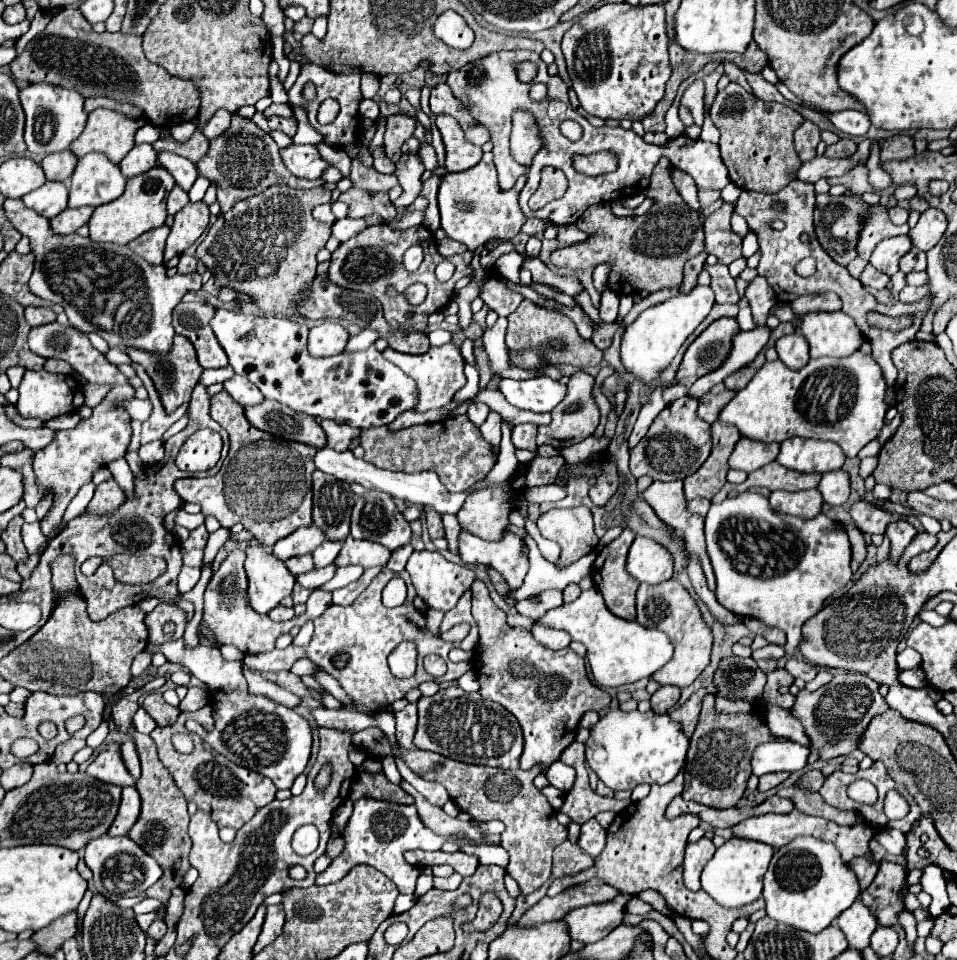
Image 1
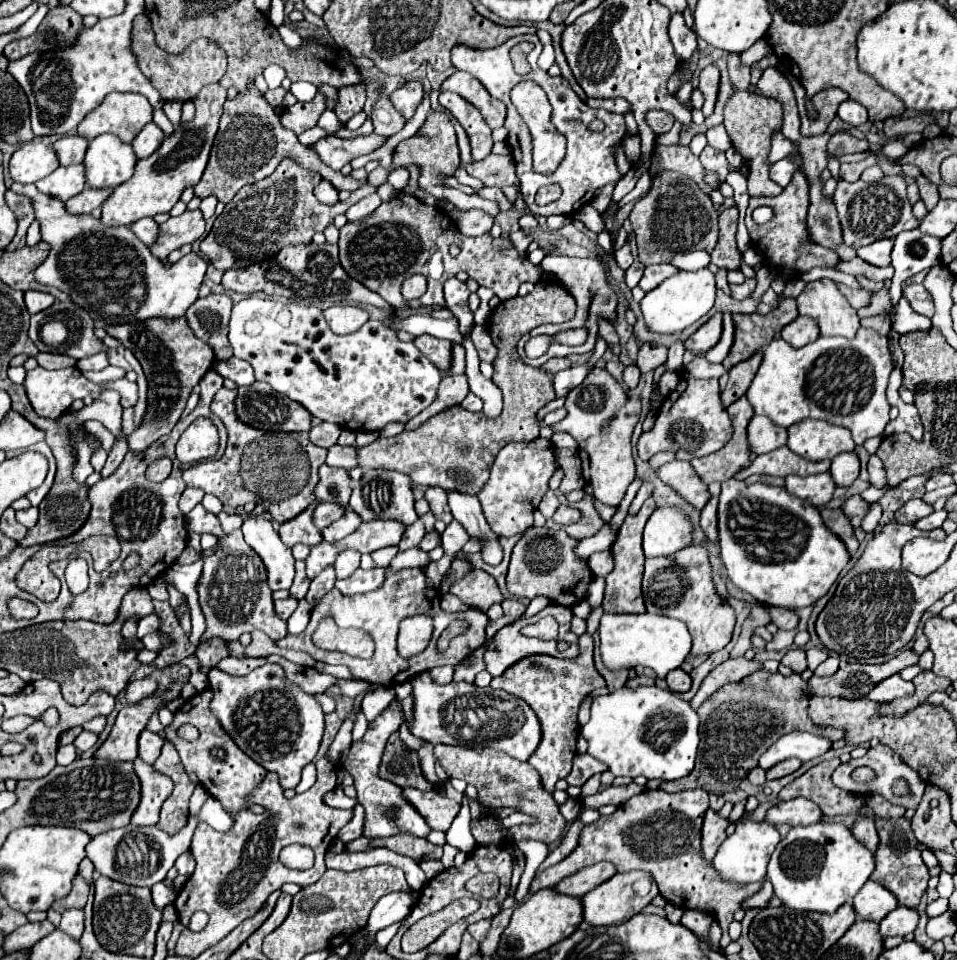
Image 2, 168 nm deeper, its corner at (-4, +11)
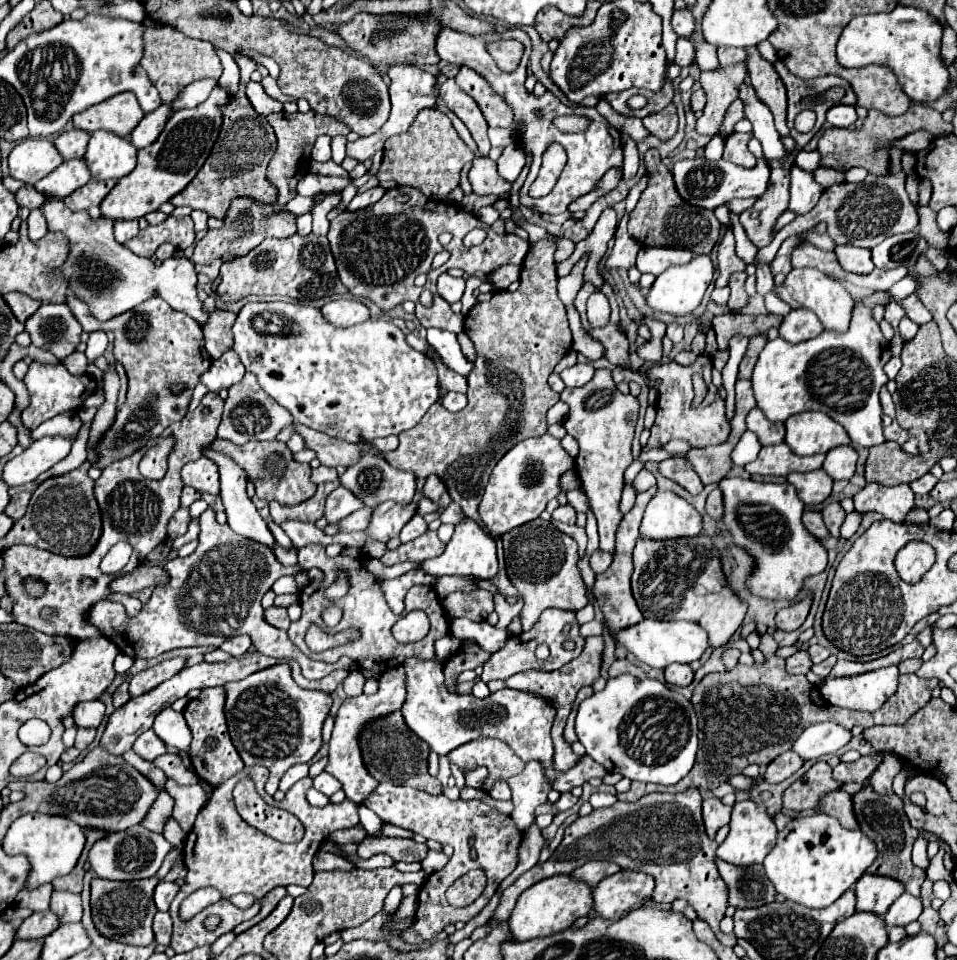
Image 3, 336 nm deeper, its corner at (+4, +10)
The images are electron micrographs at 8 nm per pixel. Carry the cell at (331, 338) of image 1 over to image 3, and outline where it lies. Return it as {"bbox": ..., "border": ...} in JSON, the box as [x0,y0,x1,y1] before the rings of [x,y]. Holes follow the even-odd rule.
{"bbox":[321,298,369,328],"border":[[[357,298],[333,300],[333,302],[325,304],[321,308],[321,312],[333,326],[343,326],[343,328],[369,320],[369,308]]]}

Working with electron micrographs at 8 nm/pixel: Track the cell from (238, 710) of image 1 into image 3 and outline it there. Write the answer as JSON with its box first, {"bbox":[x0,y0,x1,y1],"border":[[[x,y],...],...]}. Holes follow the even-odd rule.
{"bbox":[225,664,333,792],"border":[[[277,664],[245,680],[229,682],[225,716],[233,746],[237,748],[245,766],[261,764],[269,768],[269,782],[265,790],[277,792],[281,776],[299,762],[309,762],[321,748],[321,728],[329,716],[333,698],[321,690],[303,690],[291,678],[289,664]]]}

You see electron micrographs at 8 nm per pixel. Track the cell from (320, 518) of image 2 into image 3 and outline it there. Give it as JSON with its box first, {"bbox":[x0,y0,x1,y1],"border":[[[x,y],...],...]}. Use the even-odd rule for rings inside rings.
{"bbox":[325,486,363,522],"border":[[[339,486],[327,496],[325,518],[327,522],[339,522],[341,518],[347,518],[349,514],[353,514],[353,510],[361,510],[361,508],[363,508],[361,500],[357,500],[357,496],[351,494],[351,490],[345,490],[343,486]]]}

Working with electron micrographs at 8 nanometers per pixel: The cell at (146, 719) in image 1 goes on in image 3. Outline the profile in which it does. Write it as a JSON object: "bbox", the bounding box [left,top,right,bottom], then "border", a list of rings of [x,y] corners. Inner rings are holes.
{"bbox":[153,708,191,750],"border":[[[165,708],[157,714],[155,724],[153,724],[153,732],[167,744],[167,746],[175,746],[179,750],[187,750],[189,742],[191,742],[191,730],[185,724],[185,718],[181,712],[175,712],[171,708]]]}

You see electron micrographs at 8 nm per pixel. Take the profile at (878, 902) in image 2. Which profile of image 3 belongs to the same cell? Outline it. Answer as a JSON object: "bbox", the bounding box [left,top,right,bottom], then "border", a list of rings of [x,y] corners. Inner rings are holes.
{"bbox":[855,874,905,916],"border":[[[863,874],[855,884],[857,910],[885,916],[889,906],[905,892],[903,882],[879,874]]]}

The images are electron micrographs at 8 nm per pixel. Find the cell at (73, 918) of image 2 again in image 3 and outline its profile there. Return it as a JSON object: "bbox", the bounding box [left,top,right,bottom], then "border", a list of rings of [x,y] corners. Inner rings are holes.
{"bbox":[49,890,81,924],"border":[[[53,890],[51,900],[49,900],[49,908],[59,916],[61,924],[81,920],[81,896],[79,894]]]}

